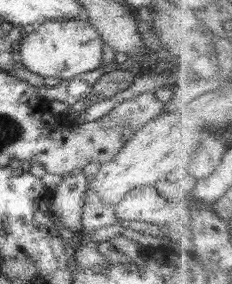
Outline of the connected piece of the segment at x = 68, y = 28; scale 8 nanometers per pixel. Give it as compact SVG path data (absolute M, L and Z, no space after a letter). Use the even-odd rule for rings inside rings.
M89 18L69 19L65 21L56 19L35 27L32 33L24 33L16 44L18 61L24 67L40 77L58 77L58 79L72 79L80 73L94 71L102 68L102 45L103 41L96 28L91 25Z

